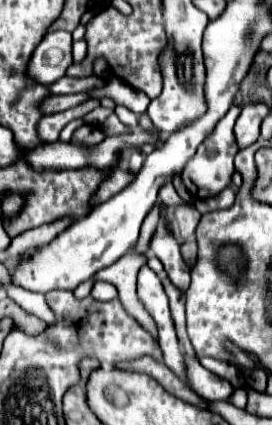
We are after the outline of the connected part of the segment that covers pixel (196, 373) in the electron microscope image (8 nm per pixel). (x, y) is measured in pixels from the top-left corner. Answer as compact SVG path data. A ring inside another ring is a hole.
M187 360L185 374L187 374L187 384L193 388L193 392L205 400L211 400L211 402L227 400L233 392L233 386L227 380L205 370L199 364L199 360Z

